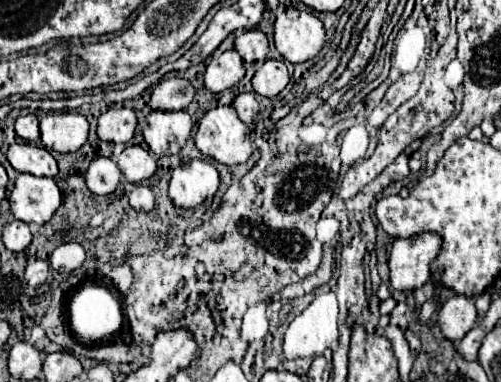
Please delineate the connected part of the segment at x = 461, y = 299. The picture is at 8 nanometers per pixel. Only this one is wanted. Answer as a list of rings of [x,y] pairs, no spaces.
[[[465,295],[449,297],[439,309],[439,329],[449,341],[461,341],[477,319],[475,303]]]

